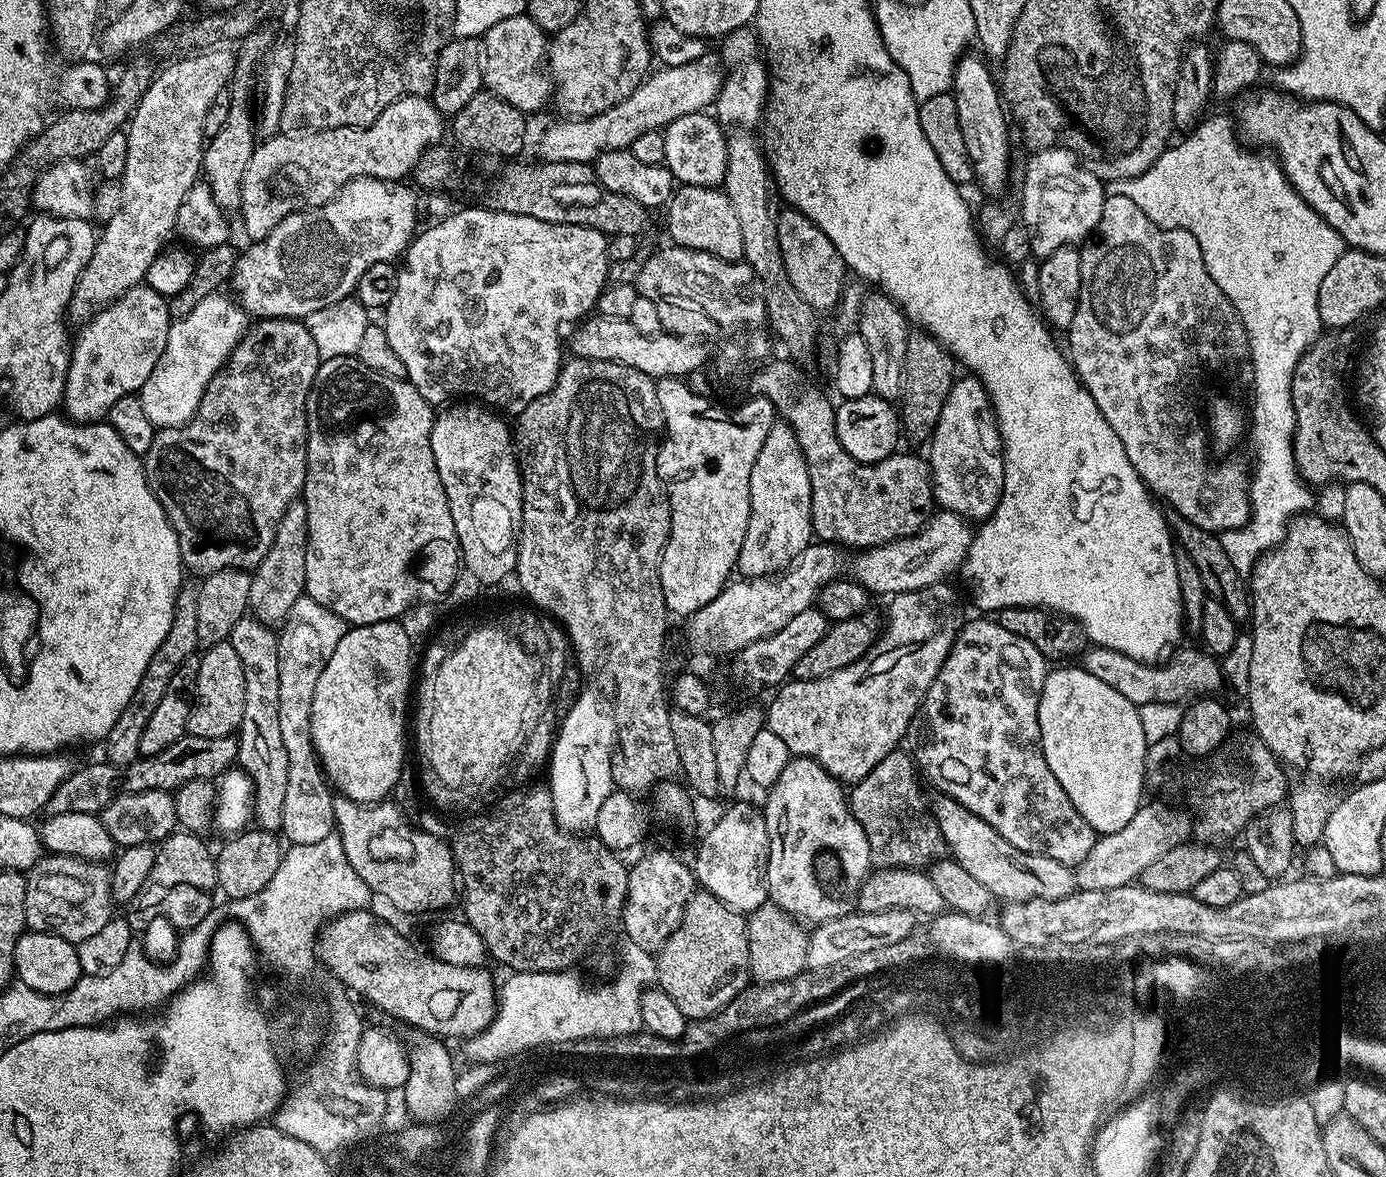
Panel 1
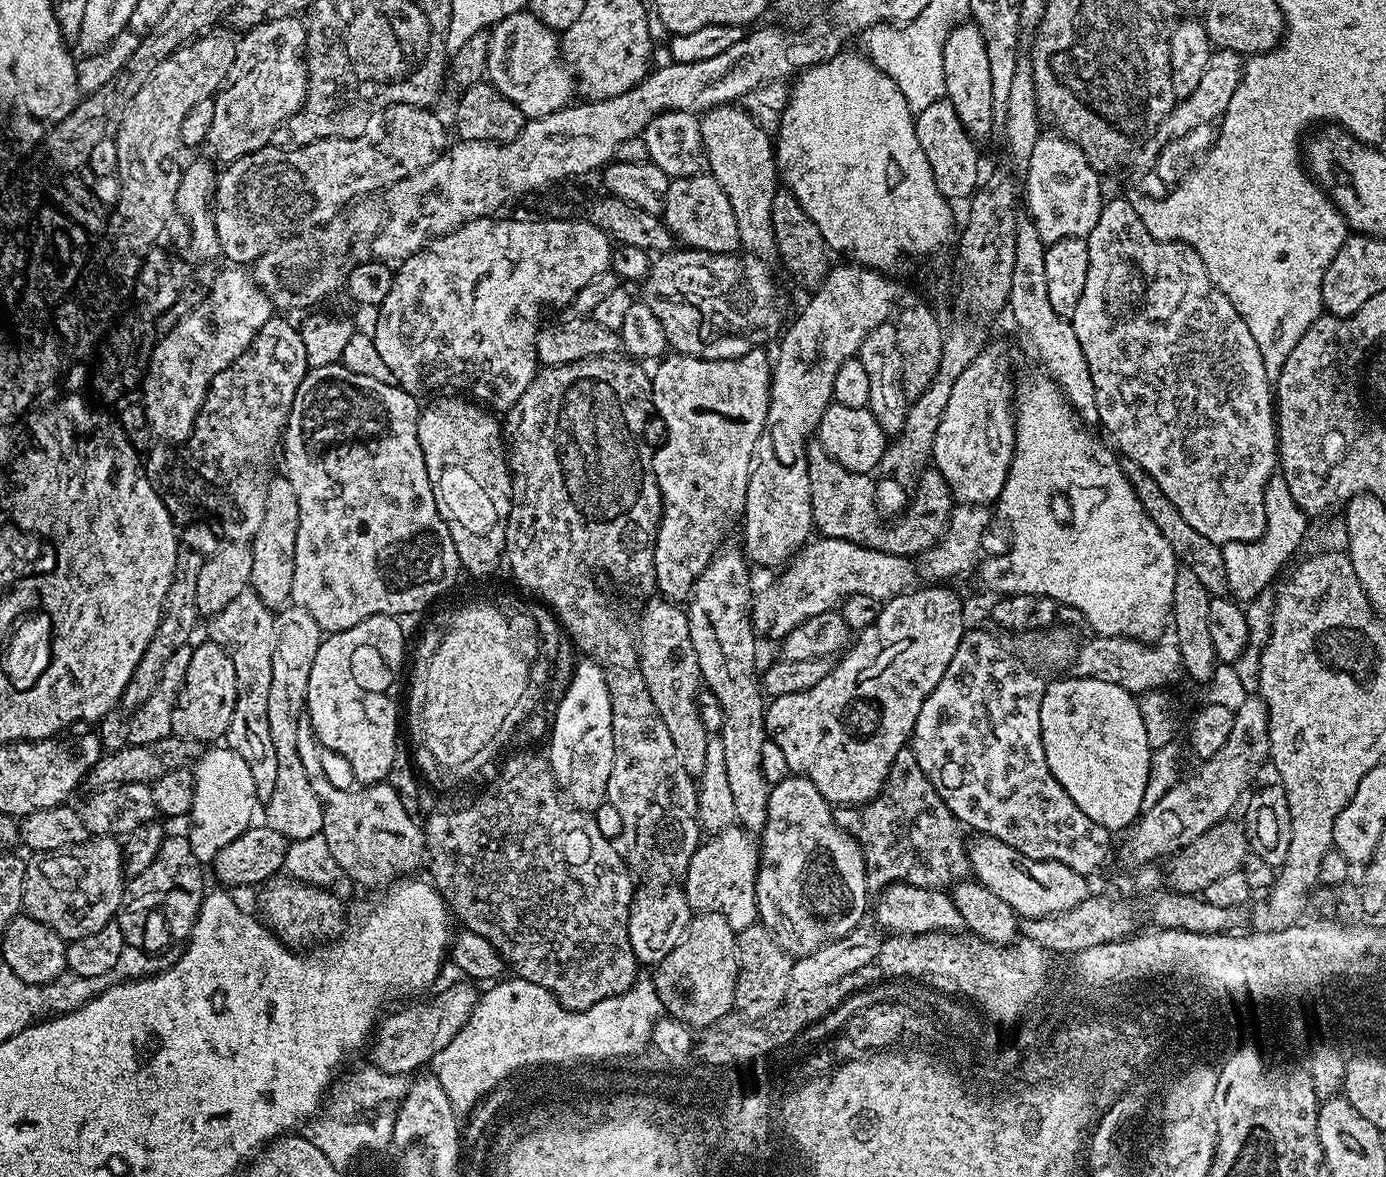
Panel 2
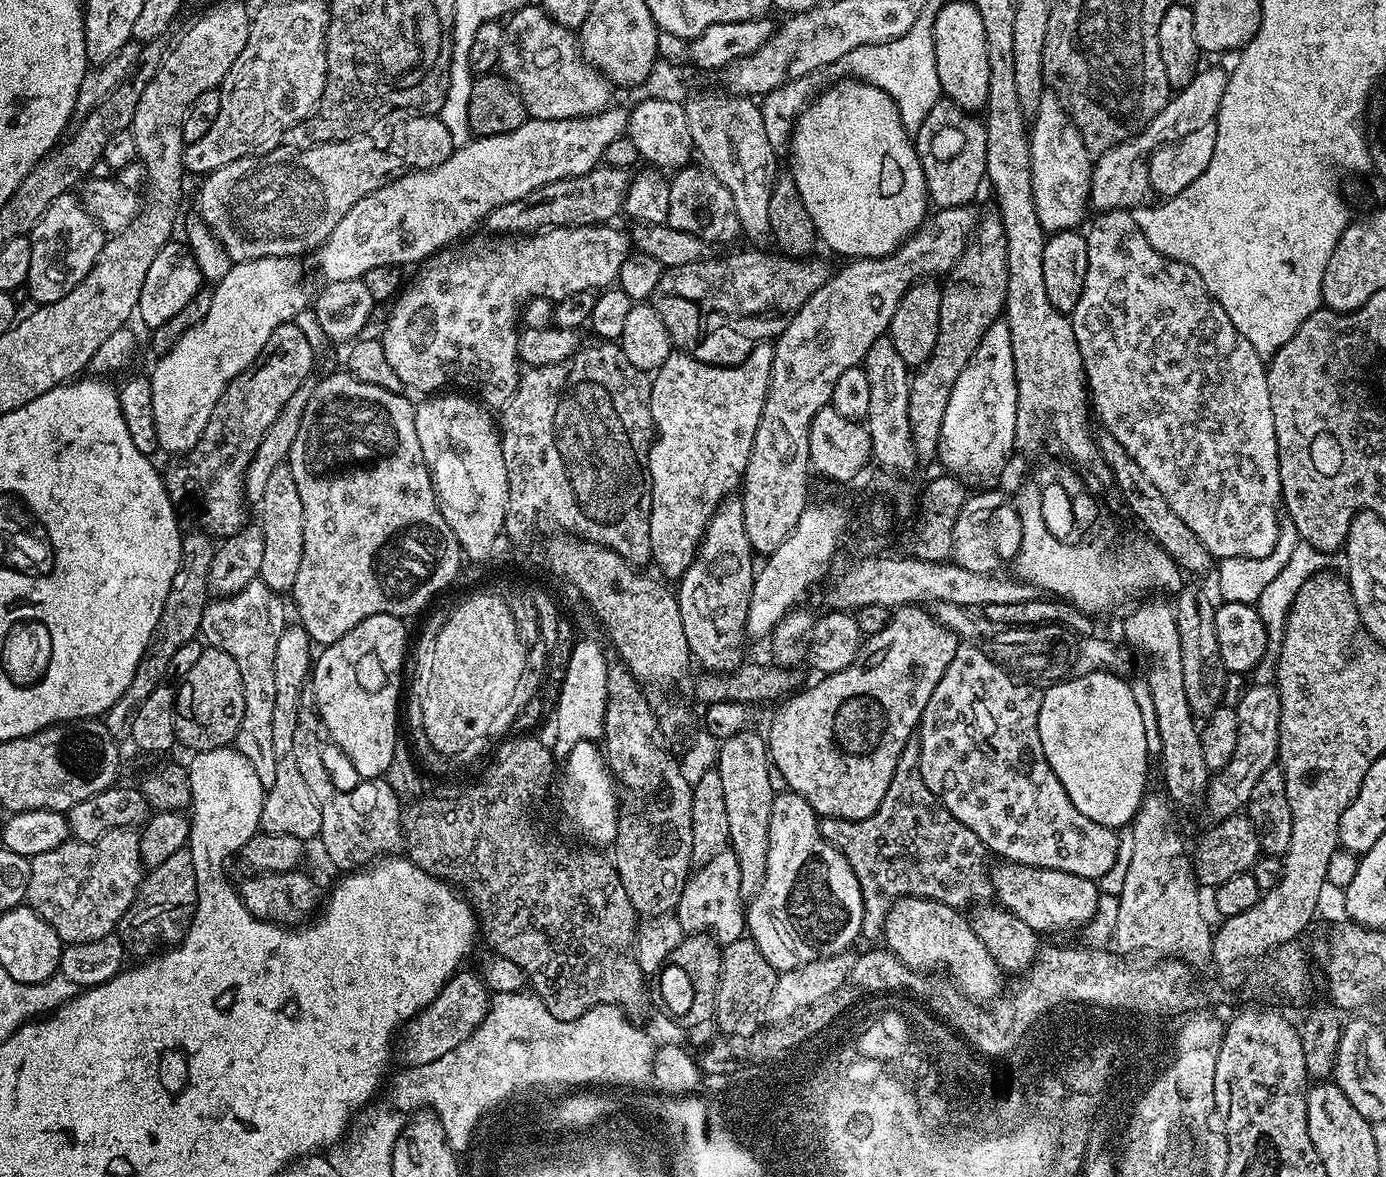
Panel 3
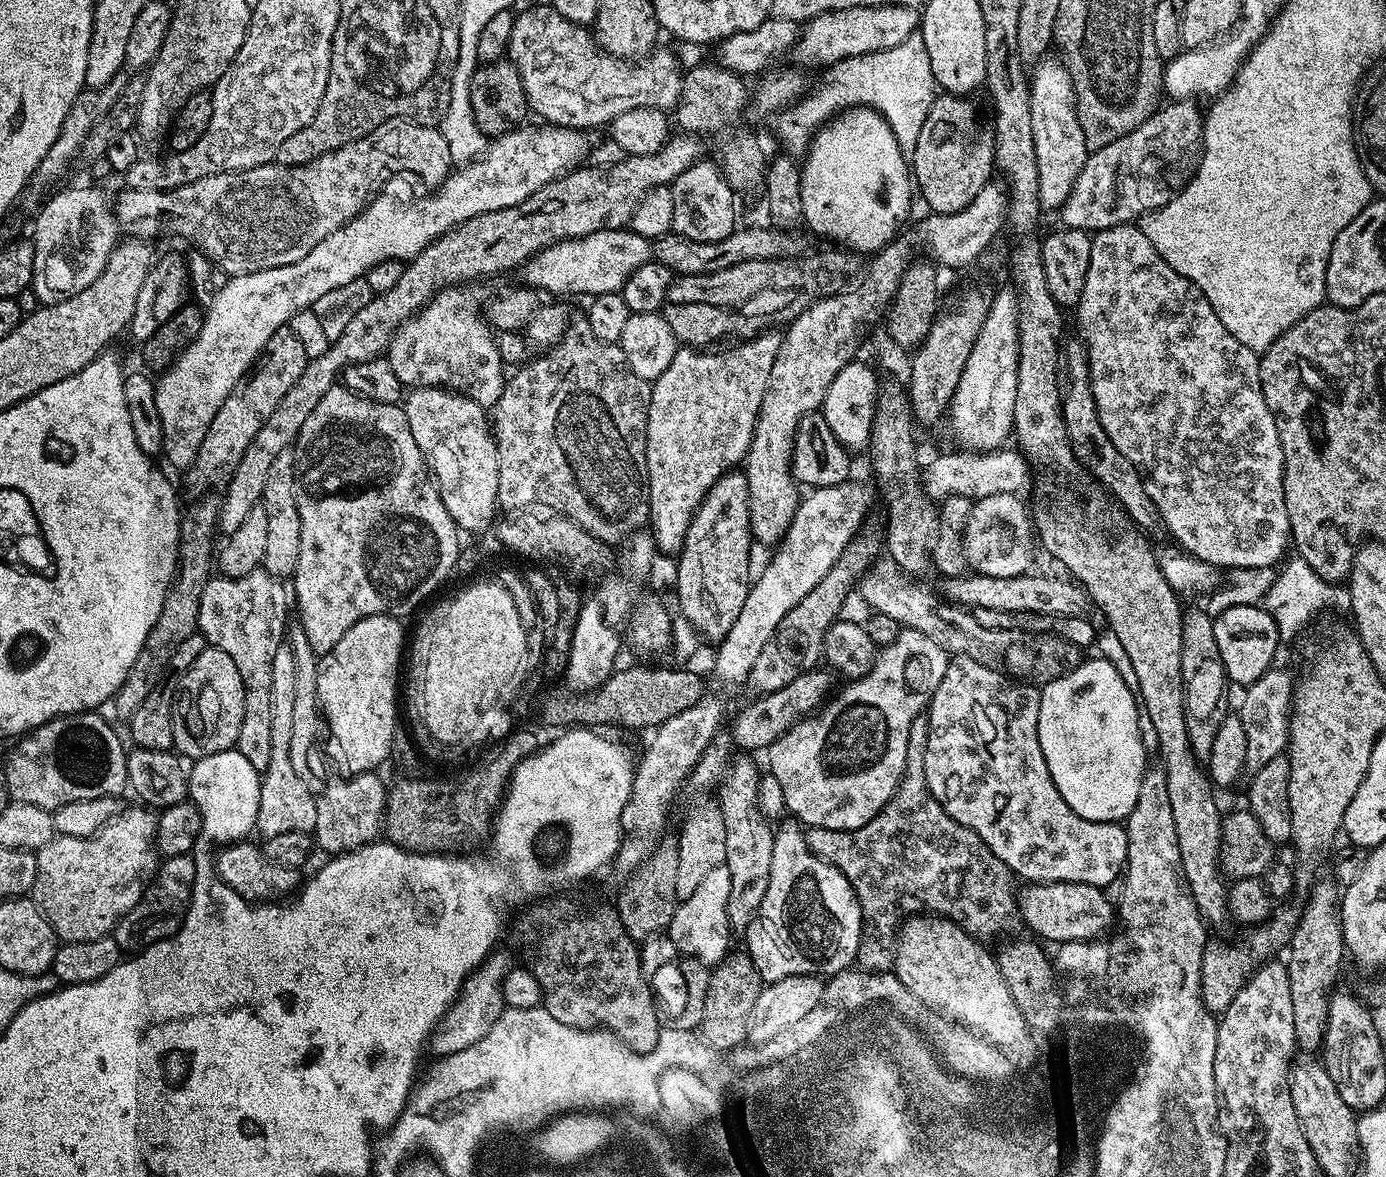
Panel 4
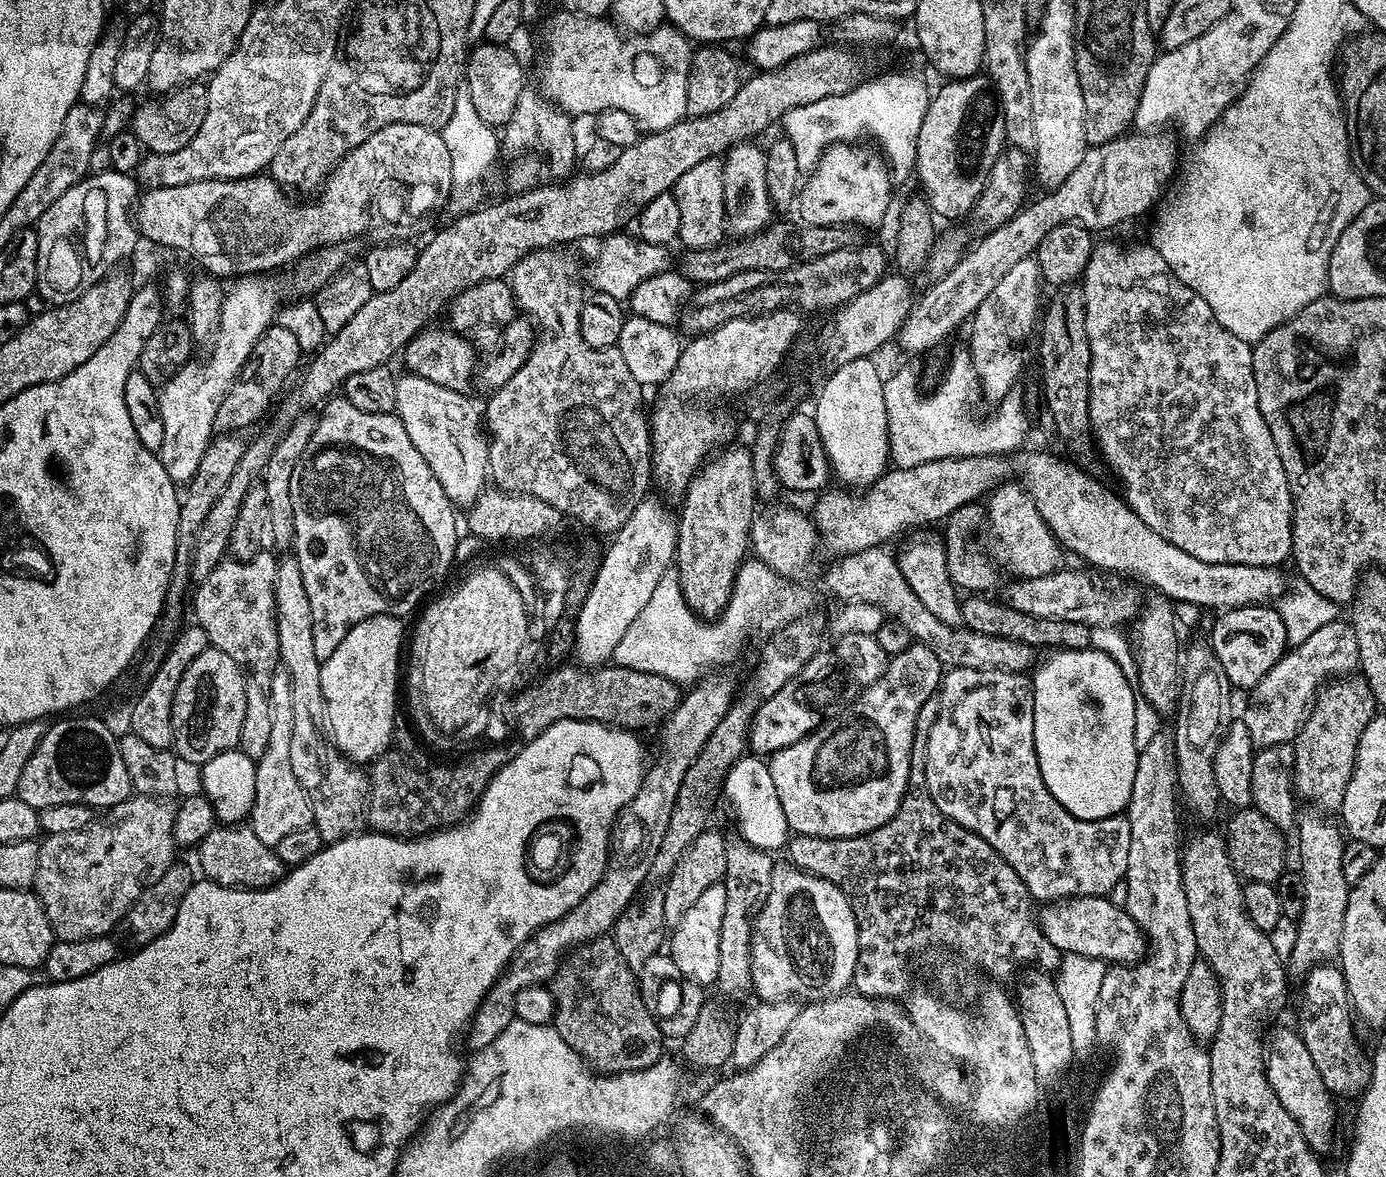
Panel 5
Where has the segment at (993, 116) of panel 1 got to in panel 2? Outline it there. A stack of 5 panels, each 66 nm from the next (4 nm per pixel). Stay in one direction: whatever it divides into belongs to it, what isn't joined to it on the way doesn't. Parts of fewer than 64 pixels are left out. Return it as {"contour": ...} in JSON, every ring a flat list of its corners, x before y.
{"contour":[[958,24,948,33,942,54,942,74,944,94,954,106,958,122,962,122,962,126,973,140,983,141,983,136,988,136,994,131,994,93,990,87,990,61,986,59,986,42,982,42,982,34,975,24]]}

